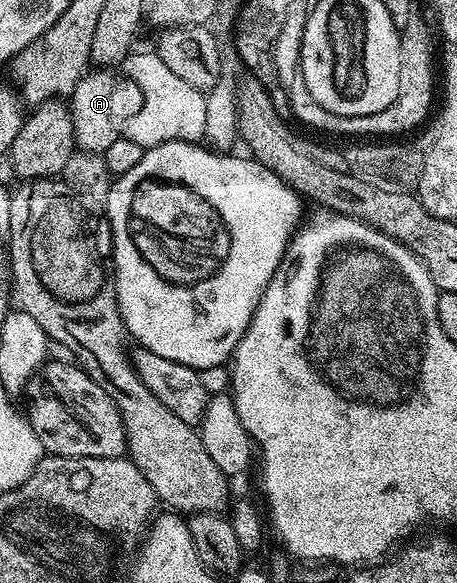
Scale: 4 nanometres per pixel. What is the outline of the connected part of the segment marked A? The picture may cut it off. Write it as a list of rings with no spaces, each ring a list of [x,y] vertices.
[[[89,70],[75,86],[67,103],[73,119],[73,133],[77,139],[77,148],[82,152],[104,154],[107,146],[111,146],[111,142],[115,142],[122,136],[129,120],[135,118],[135,114],[139,114],[143,106],[143,94],[133,80],[116,71]]]

